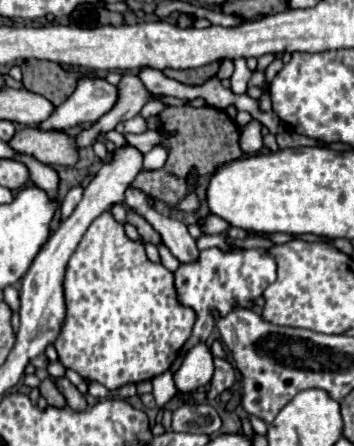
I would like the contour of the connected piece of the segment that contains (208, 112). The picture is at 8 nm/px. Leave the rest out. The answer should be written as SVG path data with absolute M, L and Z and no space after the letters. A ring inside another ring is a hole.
M202 106L202 108L164 108L160 114L160 134L164 134L164 148L168 150L166 166L160 172L146 172L150 188L146 190L152 198L158 198L168 204L176 204L180 198L186 196L186 178L190 174L196 176L210 176L216 166L242 158L244 152L240 148L238 126L236 122L218 108ZM174 132L174 136L168 136Z

